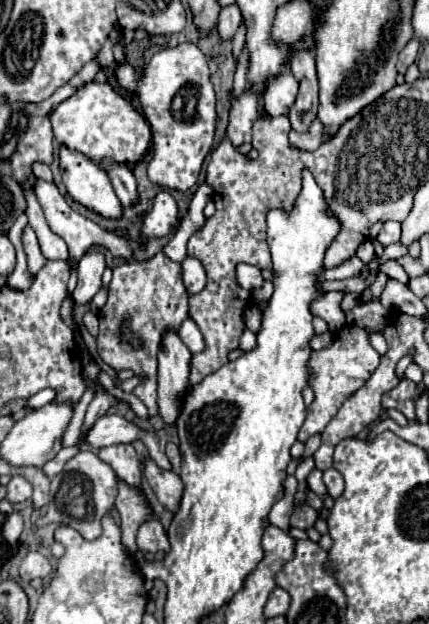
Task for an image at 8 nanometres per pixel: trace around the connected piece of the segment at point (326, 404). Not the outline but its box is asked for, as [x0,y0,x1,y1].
[299,326,381,442]

